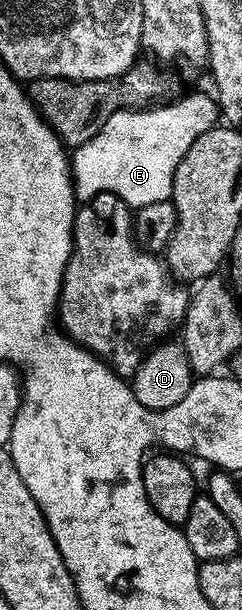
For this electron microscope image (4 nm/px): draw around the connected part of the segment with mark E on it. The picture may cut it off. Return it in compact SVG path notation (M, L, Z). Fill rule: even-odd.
M194 92L173 102L149 108L129 108L112 114L112 118L108 118L88 142L73 149L75 197L85 202L101 192L111 192L134 210L152 206L152 202L170 200L180 158L188 154L188 146L192 146L200 134L219 123L218 101L207 92Z

